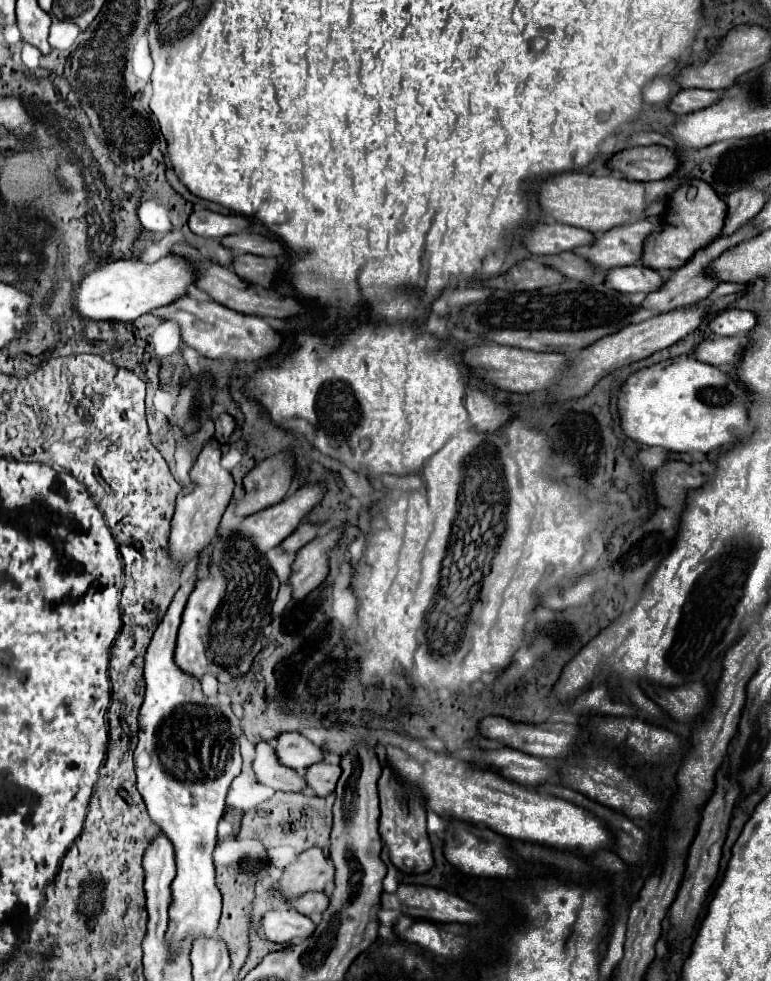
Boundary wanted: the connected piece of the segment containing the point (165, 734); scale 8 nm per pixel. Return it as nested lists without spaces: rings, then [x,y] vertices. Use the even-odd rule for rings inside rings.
[[[191,574],[175,594],[167,614],[163,616],[145,656],[145,700],[139,712],[139,732],[137,732],[137,748],[135,748],[135,772],[137,772],[137,788],[147,804],[149,816],[155,824],[169,836],[175,846],[175,862],[177,862],[177,878],[173,880],[173,904],[169,908],[169,944],[177,944],[189,934],[197,936],[213,936],[219,916],[221,916],[221,894],[215,886],[215,866],[213,866],[213,850],[217,840],[217,824],[225,812],[225,796],[235,776],[241,772],[241,754],[239,754],[239,736],[241,722],[233,714],[229,704],[223,704],[217,696],[205,696],[201,692],[201,682],[187,672],[181,672],[173,662],[173,650],[177,646],[177,630],[181,624],[181,614],[185,602],[193,590],[195,574]]]

